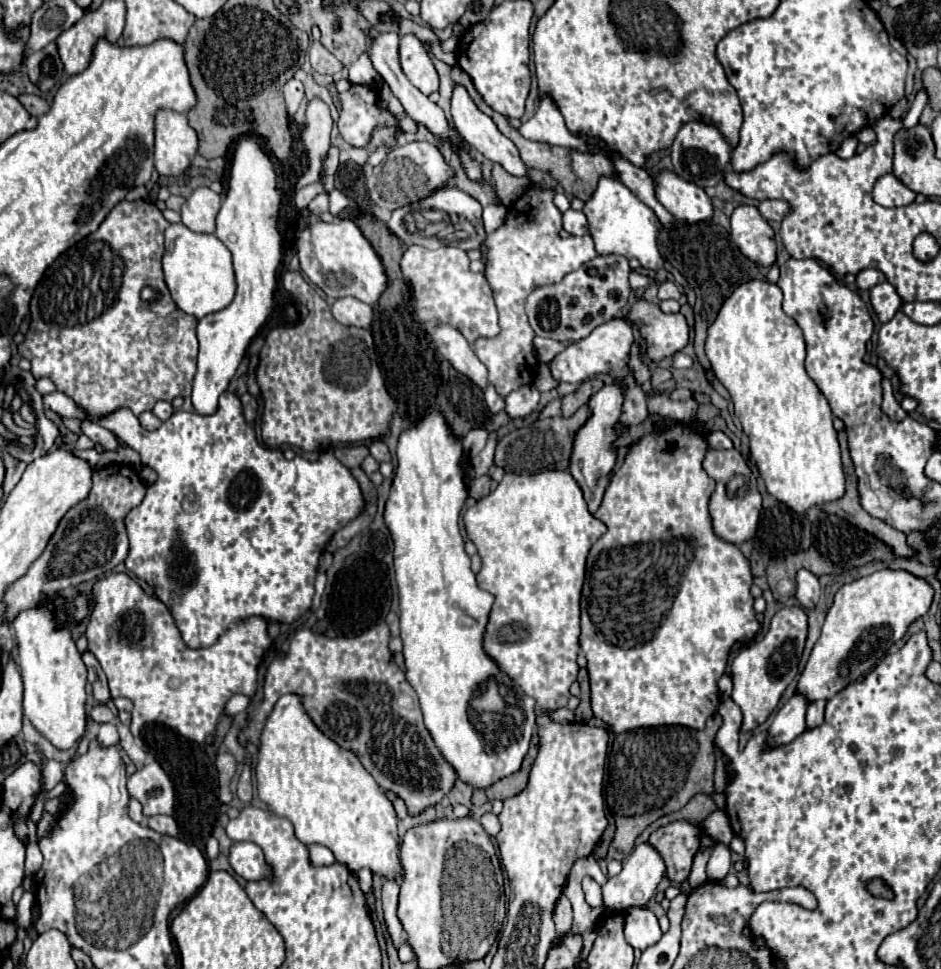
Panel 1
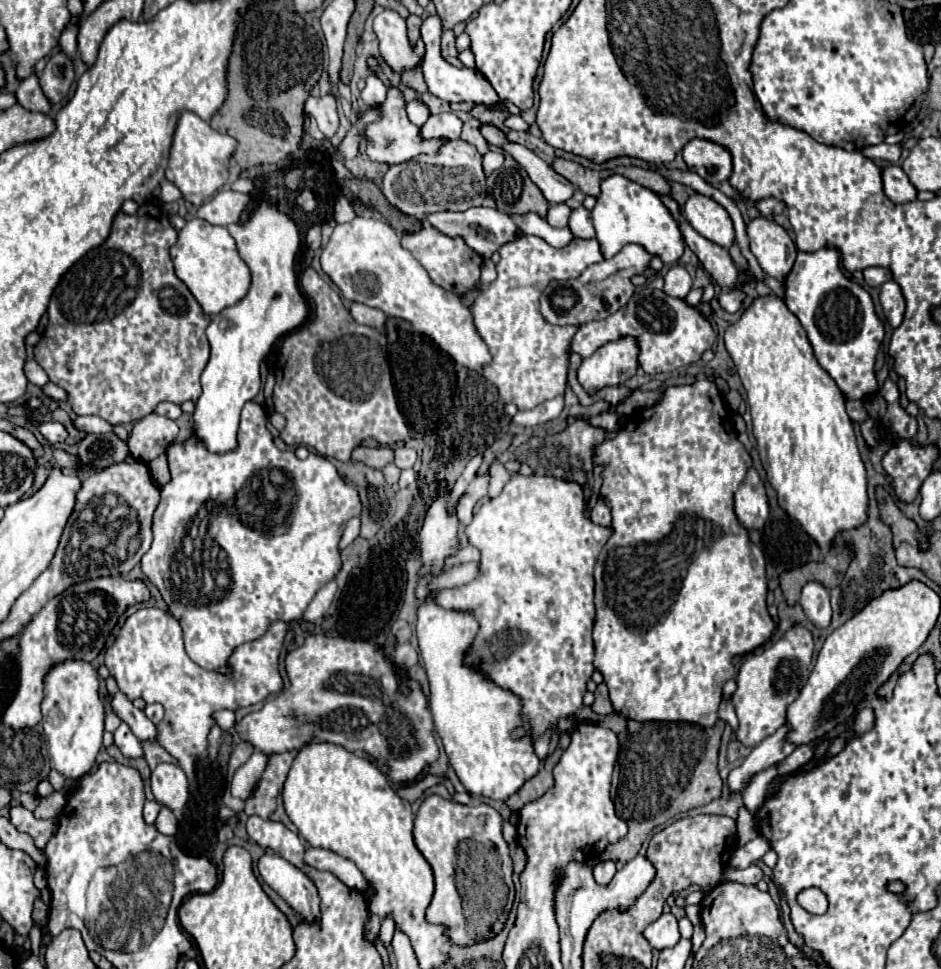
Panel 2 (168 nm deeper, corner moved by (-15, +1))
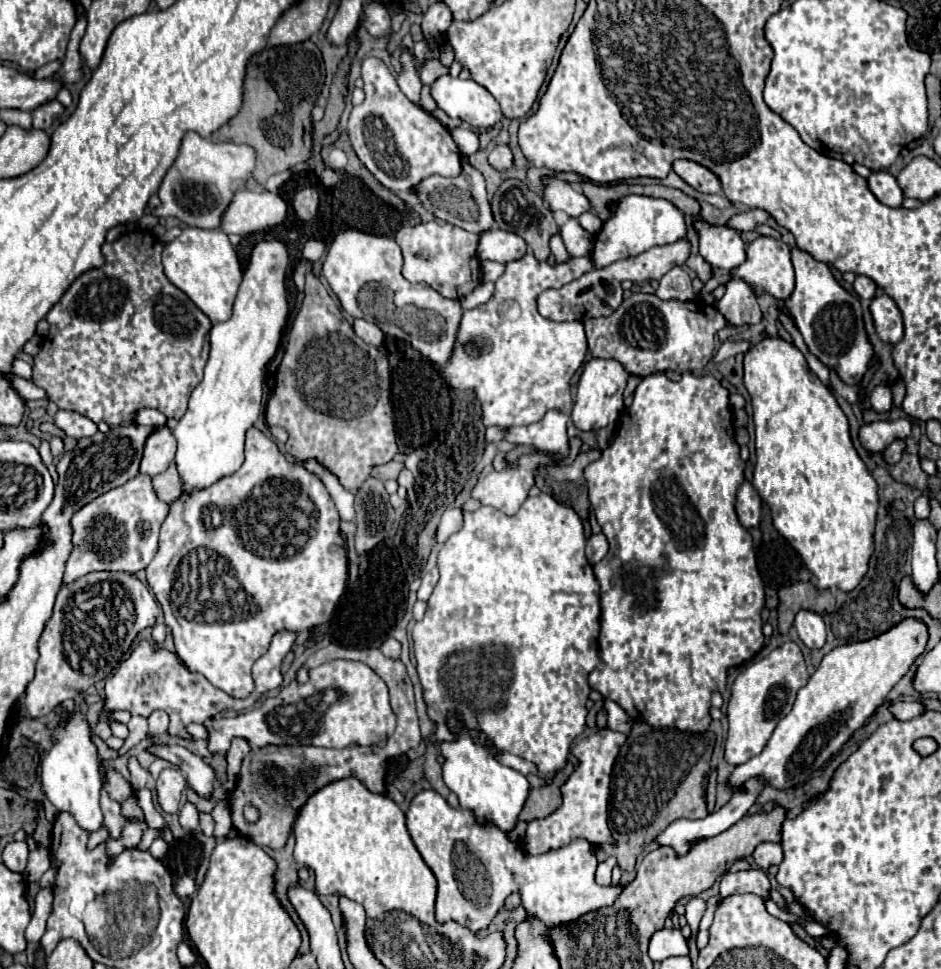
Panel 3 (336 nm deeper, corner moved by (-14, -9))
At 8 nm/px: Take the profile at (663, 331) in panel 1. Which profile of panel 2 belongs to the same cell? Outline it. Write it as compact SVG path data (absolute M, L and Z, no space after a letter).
M644 288L636 292L630 298L630 302L624 308L620 308L616 314L578 328L578 332L572 336L570 352L586 358L602 344L626 334L634 336L640 342L638 362L646 374L670 372L670 366L686 366L698 362L702 352L710 350L716 340L710 322L696 308L688 306L680 298L672 298L664 294L662 290Z

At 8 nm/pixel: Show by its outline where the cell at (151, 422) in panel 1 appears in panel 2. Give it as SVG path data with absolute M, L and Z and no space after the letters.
M148 414L140 422L136 422L130 438L128 448L132 456L144 464L164 454L166 446L172 444L178 436L178 426L174 420L164 418L160 414Z

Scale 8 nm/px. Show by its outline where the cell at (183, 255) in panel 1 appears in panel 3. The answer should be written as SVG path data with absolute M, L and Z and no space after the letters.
M183 228L183 232L163 248L161 264L167 280L183 290L213 324L231 318L233 302L241 284L241 266L227 234L221 234L221 230Z

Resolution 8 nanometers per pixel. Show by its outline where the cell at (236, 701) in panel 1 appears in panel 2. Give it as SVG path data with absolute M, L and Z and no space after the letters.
M220 710L214 714L214 718L222 730L230 730L236 724L236 712L234 710Z

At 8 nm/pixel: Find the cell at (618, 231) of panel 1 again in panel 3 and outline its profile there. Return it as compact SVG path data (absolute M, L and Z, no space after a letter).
M631 194L621 198L619 204L613 204L613 208L615 214L603 224L601 232L595 236L595 246L591 254L595 268L605 268L623 258L635 258L653 246L671 244L685 238L687 234L683 212L679 212L679 208L675 208L669 200Z

